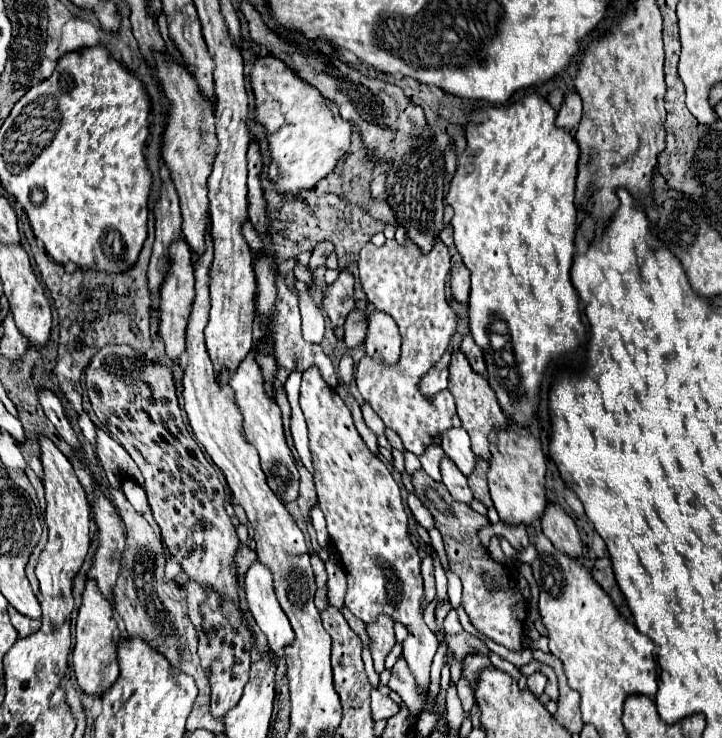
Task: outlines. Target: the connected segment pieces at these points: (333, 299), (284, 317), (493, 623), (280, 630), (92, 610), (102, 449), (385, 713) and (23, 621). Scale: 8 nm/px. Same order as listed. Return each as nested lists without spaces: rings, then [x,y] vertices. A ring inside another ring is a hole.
[[[343,269],[339,273],[337,281],[327,285],[327,289],[323,293],[323,309],[327,311],[327,315],[331,319],[331,327],[333,327],[337,339],[343,339],[343,323],[355,307],[353,285],[355,285],[353,273]]]
[[[277,277],[277,313],[275,313],[275,357],[277,357],[277,363],[287,369],[289,373],[293,371],[307,371],[309,367],[317,367],[323,375],[323,379],[331,385],[331,387],[337,387],[337,375],[335,375],[335,369],[333,369],[333,363],[331,359],[323,353],[323,349],[315,343],[307,343],[301,335],[301,311],[299,311],[299,299],[297,295],[285,285],[285,281],[281,277]]]
[[[423,469],[413,473],[413,487],[415,493],[419,495],[419,499],[423,501],[423,505],[431,511],[431,515],[435,517],[435,527],[439,529],[439,533],[443,535],[445,541],[445,551],[447,551],[447,559],[449,559],[449,567],[453,573],[459,575],[459,579],[463,581],[463,607],[473,623],[475,629],[479,629],[481,633],[485,633],[489,639],[493,639],[495,643],[521,653],[523,651],[523,621],[527,619],[525,613],[525,605],[523,605],[523,595],[519,593],[517,583],[509,577],[507,567],[495,563],[489,555],[489,551],[481,545],[477,531],[485,525],[489,525],[489,519],[485,515],[479,515],[477,511],[473,511],[467,503],[459,503],[453,501],[449,491],[445,489],[443,483],[433,481]],[[425,487],[433,487],[439,497],[449,505],[451,513],[443,513],[439,511],[433,501],[427,499],[425,495]]]
[[[259,561],[245,573],[245,601],[253,619],[267,635],[271,651],[283,653],[283,649],[295,641],[295,633],[273,593],[271,573]]]
[[[89,581],[83,593],[83,605],[77,615],[77,641],[73,649],[73,671],[79,687],[87,695],[103,695],[119,677],[117,641],[119,629],[111,613],[111,603],[99,593],[95,581]]]
[[[97,427],[95,449],[97,449],[97,457],[101,461],[101,467],[109,479],[111,487],[119,487],[121,481],[127,477],[135,479],[139,485],[143,483],[143,475],[141,475],[139,467],[135,465],[135,461],[131,459],[131,455],[125,451],[125,447],[121,443],[117,443],[101,427]]]
[[[377,689],[371,691],[371,714],[375,721],[388,719],[399,713],[399,705],[389,697],[389,695],[381,695]]]
[[[9,607],[9,615],[11,615],[11,623],[13,623],[13,627],[17,629],[19,637],[27,637],[27,635],[31,635],[33,631],[37,631],[39,621],[33,621],[33,619],[21,615],[21,613],[19,613],[17,609],[13,609],[13,607]]]

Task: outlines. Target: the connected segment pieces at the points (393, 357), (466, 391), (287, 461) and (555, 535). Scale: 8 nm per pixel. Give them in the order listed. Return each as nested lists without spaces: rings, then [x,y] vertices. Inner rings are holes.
[[[381,311],[369,313],[369,333],[365,339],[365,351],[375,361],[397,365],[401,357],[401,335],[393,317]]]
[[[453,351],[453,359],[451,359],[451,365],[449,365],[449,387],[451,395],[455,397],[455,403],[457,403],[457,415],[463,423],[463,427],[467,429],[469,437],[471,437],[471,449],[477,457],[489,461],[489,433],[493,429],[501,429],[501,431],[507,431],[509,429],[509,419],[505,417],[505,413],[501,413],[501,407],[497,405],[497,399],[495,399],[495,393],[493,389],[489,387],[487,379],[481,377],[479,373],[475,373],[469,365],[469,361],[465,359],[465,355],[461,351]]]
[[[253,351],[245,357],[245,361],[241,361],[237,371],[231,375],[229,385],[235,391],[235,401],[243,413],[245,439],[259,451],[261,469],[267,475],[267,483],[269,483],[271,491],[283,503],[295,501],[299,497],[299,471],[295,465],[295,457],[287,445],[287,439],[285,439],[285,431],[283,431],[283,423],[281,423],[281,411],[275,405],[275,401],[271,397],[267,397],[267,393],[263,389],[263,375],[261,375],[259,365],[255,363]]]
[[[547,505],[541,517],[541,529],[547,539],[557,547],[557,551],[565,553],[571,559],[583,557],[583,543],[573,519],[557,505]]]

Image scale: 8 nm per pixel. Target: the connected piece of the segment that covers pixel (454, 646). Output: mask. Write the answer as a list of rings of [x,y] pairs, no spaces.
[[[463,631],[459,635],[449,635],[447,643],[449,643],[449,649],[453,651],[454,658],[457,661],[461,661],[467,653],[479,653],[479,655],[485,655],[485,657],[491,653],[483,639],[471,635],[467,631]]]

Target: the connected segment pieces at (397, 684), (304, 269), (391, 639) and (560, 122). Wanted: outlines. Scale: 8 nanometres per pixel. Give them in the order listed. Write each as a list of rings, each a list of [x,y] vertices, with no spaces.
[[[399,657],[391,669],[389,687],[391,687],[391,691],[399,693],[405,703],[413,703],[417,699],[417,687],[415,687],[413,675],[411,675],[407,663],[403,661],[403,657]]]
[[[299,261],[295,263],[293,275],[295,275],[297,281],[303,281],[303,283],[307,283],[307,285],[311,285],[311,281],[313,281],[313,273],[309,273],[309,267],[303,265],[303,263],[299,263]]]
[[[379,615],[377,621],[367,625],[367,635],[371,641],[371,655],[375,663],[375,671],[381,673],[381,655],[387,655],[395,645],[395,621],[387,615]]]
[[[571,93],[565,97],[559,113],[557,113],[557,121],[555,125],[561,127],[561,129],[567,129],[567,131],[573,131],[579,121],[581,121],[581,115],[583,115],[583,105],[581,105],[581,99],[577,93]]]

